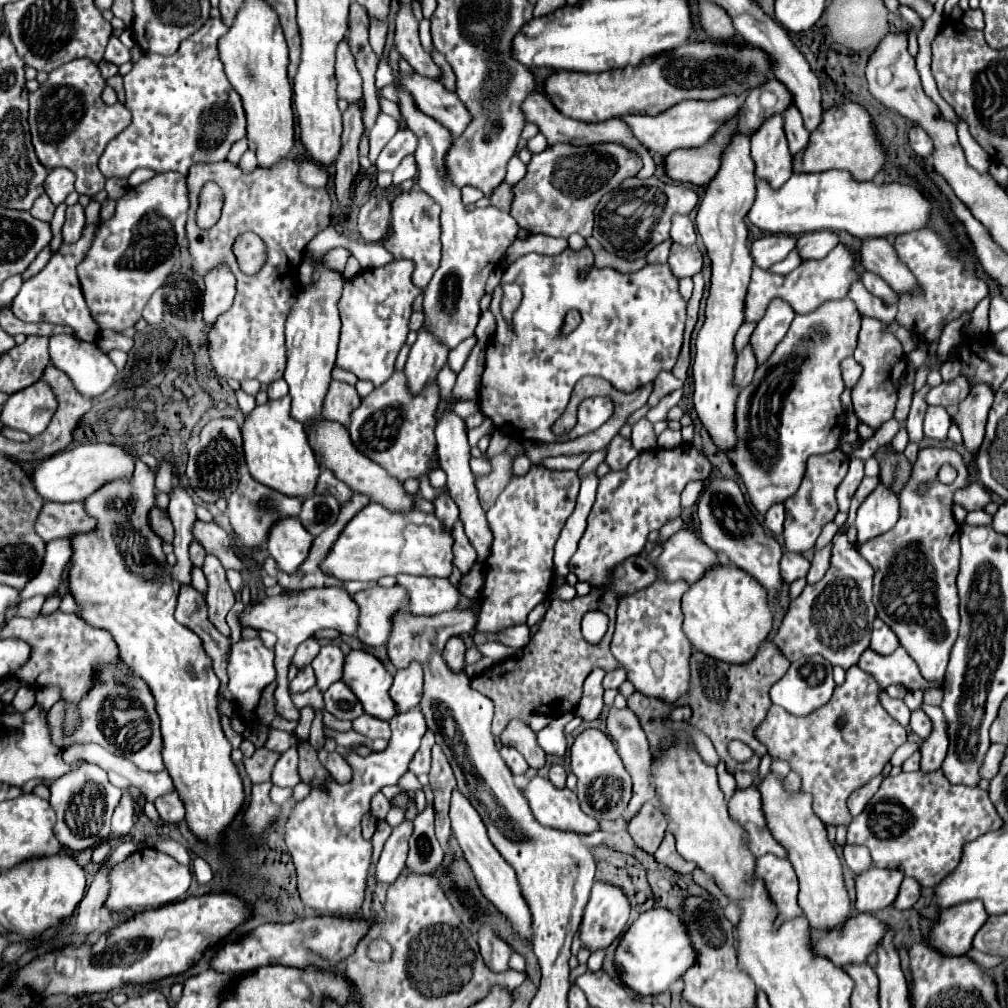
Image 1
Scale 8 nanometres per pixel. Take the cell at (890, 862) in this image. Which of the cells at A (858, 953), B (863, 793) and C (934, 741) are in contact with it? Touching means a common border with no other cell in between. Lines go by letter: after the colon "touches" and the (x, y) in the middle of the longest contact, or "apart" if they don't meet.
A: apart
B: touches (870, 799)
C: touches (929, 773)

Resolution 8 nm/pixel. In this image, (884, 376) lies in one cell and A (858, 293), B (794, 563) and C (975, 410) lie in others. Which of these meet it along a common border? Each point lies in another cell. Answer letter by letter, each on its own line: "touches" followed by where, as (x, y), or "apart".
A: touches (876, 318)
B: apart
C: apart

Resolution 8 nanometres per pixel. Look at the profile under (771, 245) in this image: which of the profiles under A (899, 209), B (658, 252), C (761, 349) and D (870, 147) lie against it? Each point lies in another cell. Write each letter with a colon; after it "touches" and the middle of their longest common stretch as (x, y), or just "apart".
A: touches (781, 233)
B: apart
C: apart
D: apart

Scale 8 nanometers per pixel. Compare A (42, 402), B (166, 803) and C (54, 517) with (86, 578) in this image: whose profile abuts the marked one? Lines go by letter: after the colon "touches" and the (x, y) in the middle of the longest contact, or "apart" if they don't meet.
A: apart
B: touches (183, 801)
C: touches (93, 517)

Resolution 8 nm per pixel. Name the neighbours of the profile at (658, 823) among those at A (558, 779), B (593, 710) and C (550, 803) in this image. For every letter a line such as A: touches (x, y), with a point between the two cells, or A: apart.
A: apart
B: apart
C: apart

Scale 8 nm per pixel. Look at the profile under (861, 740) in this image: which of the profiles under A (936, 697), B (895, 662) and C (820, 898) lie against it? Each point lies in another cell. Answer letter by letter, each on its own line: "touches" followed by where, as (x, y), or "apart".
A: apart
B: touches (870, 674)
C: touches (812, 806)

